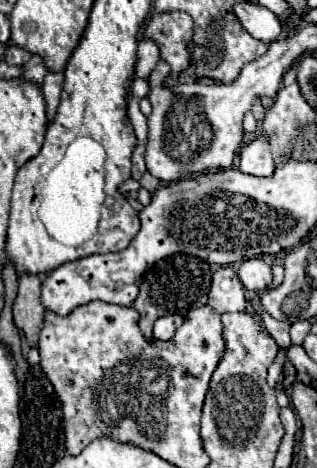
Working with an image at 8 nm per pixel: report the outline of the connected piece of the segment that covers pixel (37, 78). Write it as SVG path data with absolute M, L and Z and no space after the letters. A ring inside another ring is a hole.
M33 55L33 57L23 65L21 77L25 77L25 81L33 81L35 85L41 85L41 83L43 83L43 77L47 75L45 71L47 71L47 69L43 67L43 59L41 59L39 55Z

